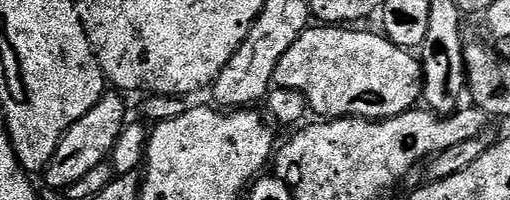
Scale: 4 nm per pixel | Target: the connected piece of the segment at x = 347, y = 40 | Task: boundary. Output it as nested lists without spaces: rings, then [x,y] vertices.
[[[309,26],[277,62],[274,85],[278,89],[301,91],[310,111],[325,120],[360,117],[383,121],[414,109],[423,91],[420,61],[382,33],[353,29]]]

